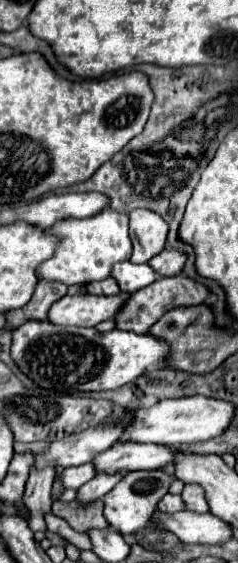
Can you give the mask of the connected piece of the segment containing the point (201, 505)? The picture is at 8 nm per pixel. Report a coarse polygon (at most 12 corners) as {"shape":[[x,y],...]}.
{"shape":[[185,486],[181,498],[187,510],[209,510],[201,486]]}

